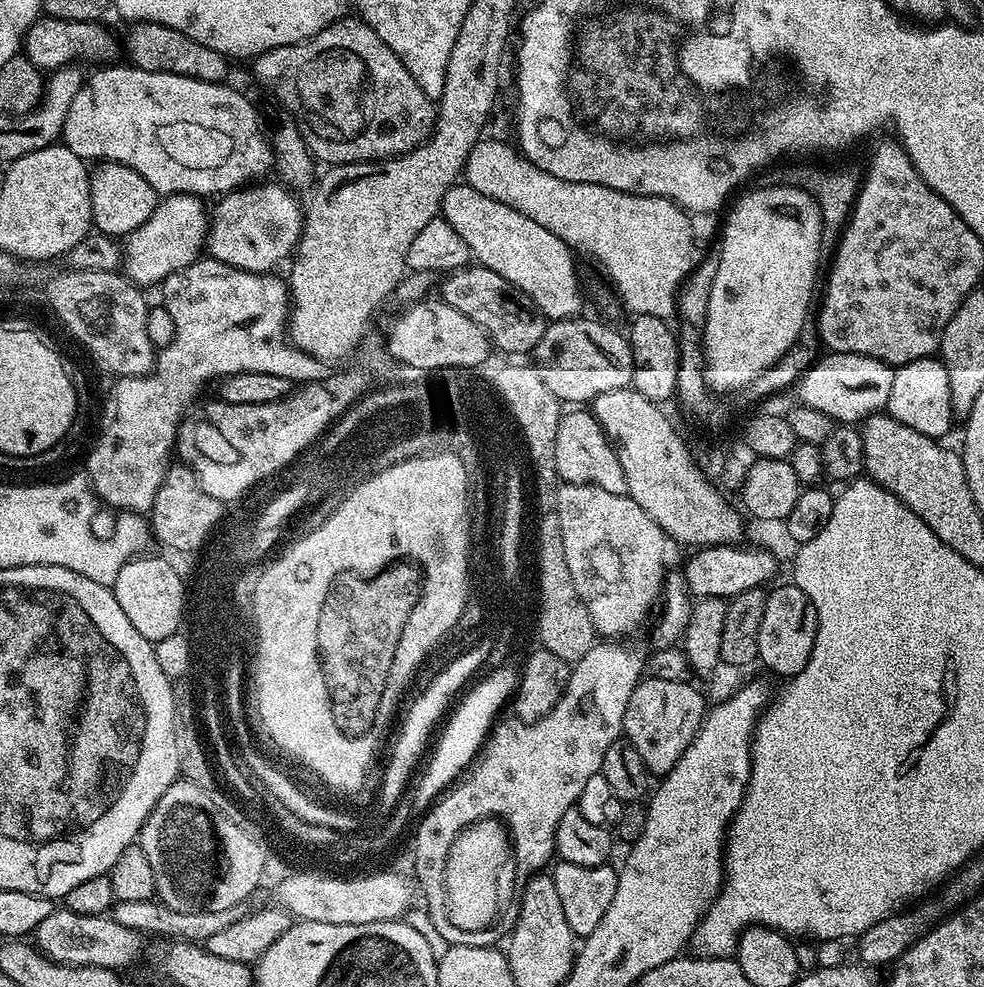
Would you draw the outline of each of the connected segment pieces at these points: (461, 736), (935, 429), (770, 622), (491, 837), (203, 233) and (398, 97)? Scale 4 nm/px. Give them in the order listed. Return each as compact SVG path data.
M493 667L485 680L478 681L479 679L477 679L464 692L469 691L465 694L464 701L457 706L456 713L452 717L450 717L451 715L447 717L448 725L445 726L444 733L441 734L440 741L437 742L436 749L433 750L432 757L429 758L428 765L425 766L424 773L421 774L420 781L416 784L416 797L412 800L414 807L420 808L419 810L427 809L475 760L477 752L481 751L482 745L497 719L496 711L504 703L507 705L510 697L517 690L517 669L508 667Z
M927 356L909 364L899 365L894 374L894 382L890 385L886 412L898 422L902 422L902 426L918 430L918 434L944 438L952 428L954 413L950 400L950 374L946 374L943 360Z
M785 582L781 588L771 589L766 598L766 614L758 626L758 660L776 676L797 676L810 662L816 637L816 611L806 594L794 583Z
M490 818L466 827L456 836L447 854L446 878L447 912L452 926L476 931L489 927L497 908L495 902L498 871L510 856L510 837L505 825Z
M165 196L157 203L154 214L122 240L122 272L133 284L159 285L171 272L190 266L201 259L208 239L209 209L198 196Z
M341 18L335 20L330 26L326 26L326 30L314 34L312 40L303 40L290 46L278 46L274 50L263 52L263 54L251 61L252 72L256 75L257 82L262 87L269 88L280 99L281 106L288 111L285 113L289 117L294 118L297 126L300 128L300 133L306 142L309 152L324 166L360 164L364 160L391 160L397 156L406 154L410 150L414 150L419 144L424 143L430 135L430 130L436 127L437 105L424 93L422 86L418 86L418 82L414 82L410 70L406 70L406 66L402 66L398 54L394 54L394 50L390 50L390 46L386 46L386 42L382 42L382 38L378 38L378 34L374 34L371 26L365 24L363 20L359 18L348 19Z

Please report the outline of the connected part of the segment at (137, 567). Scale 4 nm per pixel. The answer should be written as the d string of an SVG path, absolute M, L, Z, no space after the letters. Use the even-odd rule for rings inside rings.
M140 554L118 570L118 578L111 590L118 598L118 606L126 613L126 618L142 634L142 638L157 642L181 631L180 619L185 619L184 584L176 573L176 568L168 560L153 554Z

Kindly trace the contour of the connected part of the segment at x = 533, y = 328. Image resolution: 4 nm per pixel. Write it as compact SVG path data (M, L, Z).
M465 266L443 277L439 295L445 304L454 306L470 322L478 322L488 335L489 341L496 344L504 352L531 353L547 330L549 321L541 314L535 302L525 292L518 290L502 274L494 274L494 270L479 266Z

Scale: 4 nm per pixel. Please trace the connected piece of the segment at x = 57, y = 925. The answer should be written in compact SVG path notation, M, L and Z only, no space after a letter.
M65 906L57 907L50 918L45 918L36 927L34 933L35 947L41 954L49 956L59 964L70 966L98 966L124 970L140 956L144 948L145 937L130 926L122 926L111 915L87 916L74 913Z

